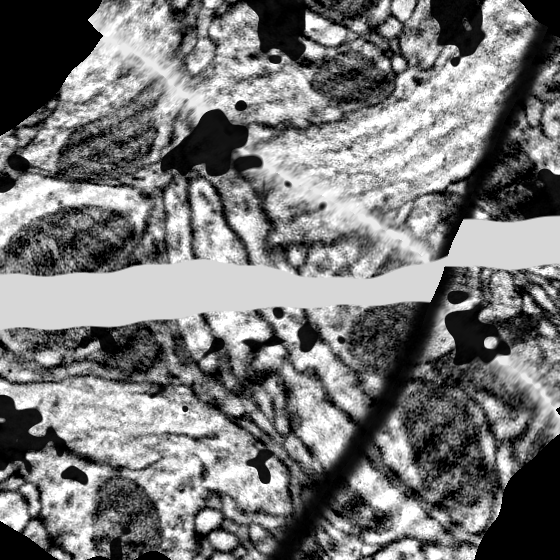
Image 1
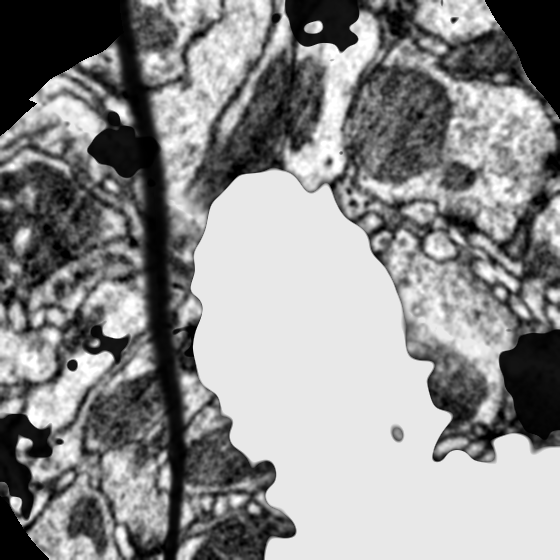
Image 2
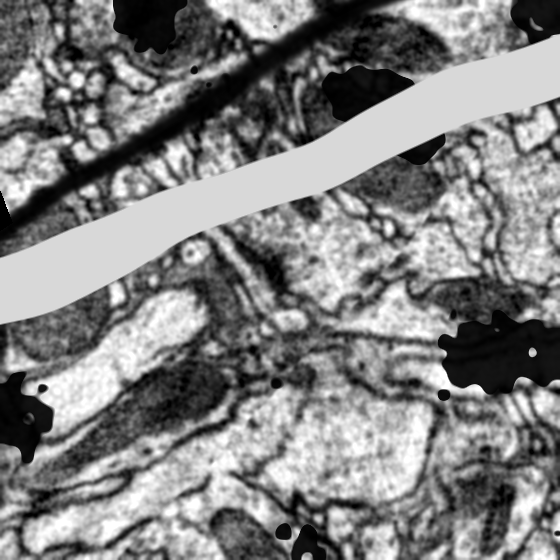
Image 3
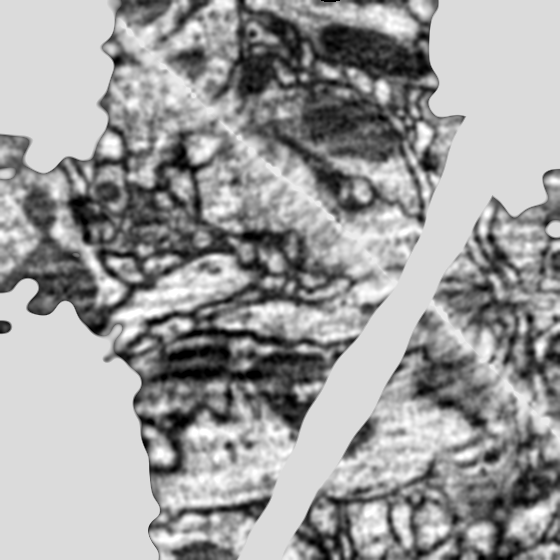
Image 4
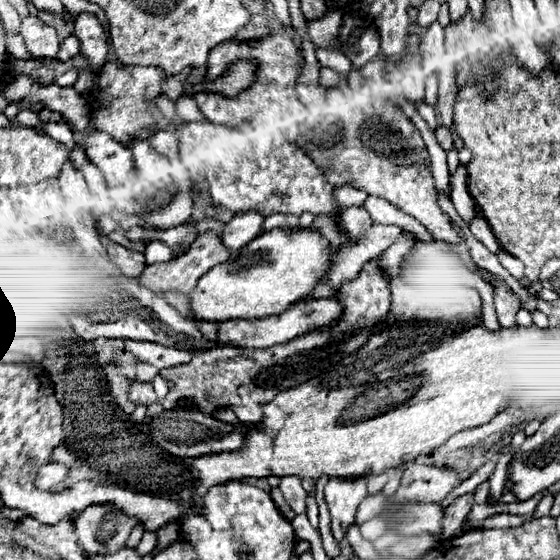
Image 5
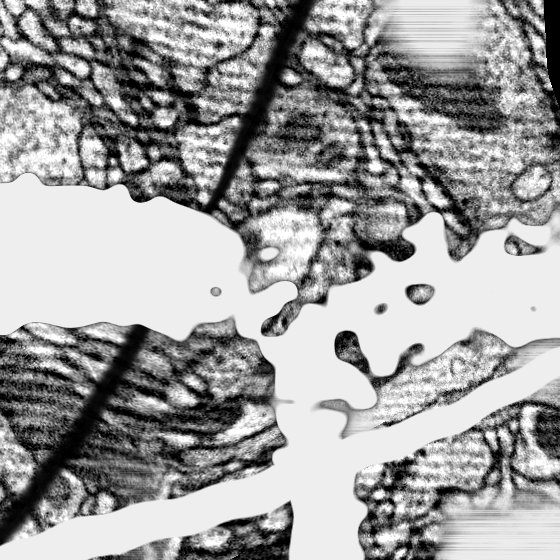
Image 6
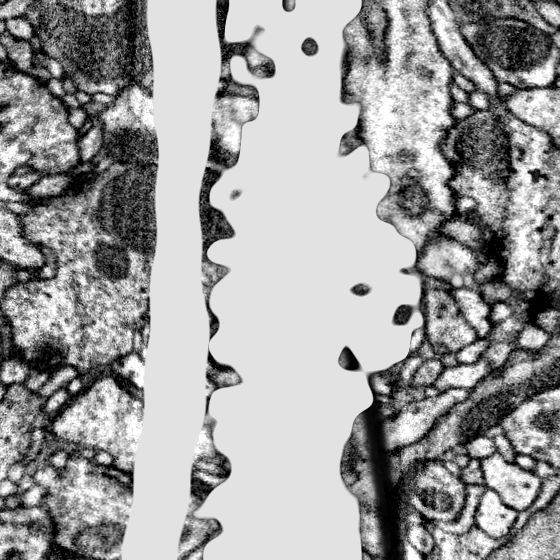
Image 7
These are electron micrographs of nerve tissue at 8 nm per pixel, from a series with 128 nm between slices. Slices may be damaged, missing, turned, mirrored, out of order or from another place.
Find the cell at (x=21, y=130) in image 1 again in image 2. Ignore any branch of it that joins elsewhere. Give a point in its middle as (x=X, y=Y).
(x=426, y=42)

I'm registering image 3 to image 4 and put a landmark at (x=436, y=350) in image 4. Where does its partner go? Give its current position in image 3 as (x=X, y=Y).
(x=430, y=328)

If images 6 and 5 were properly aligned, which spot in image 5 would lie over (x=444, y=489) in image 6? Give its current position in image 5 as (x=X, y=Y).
(x=426, y=506)

